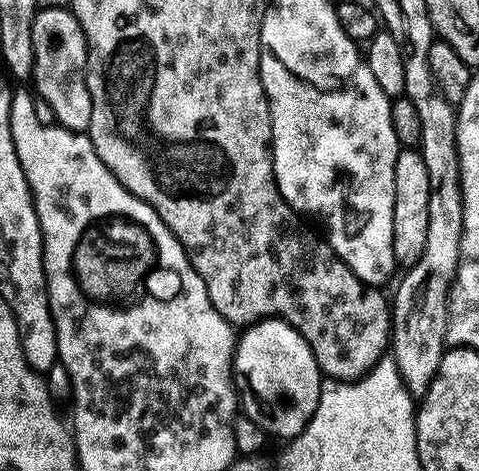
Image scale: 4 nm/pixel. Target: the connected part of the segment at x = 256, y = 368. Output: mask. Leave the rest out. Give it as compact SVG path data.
M280 319L258 321L242 333L245 334L236 338L233 351L233 386L237 388L240 412L259 423L259 427L264 429L270 438L298 437L319 407L319 395L323 384L323 374L315 363L311 347L301 338L299 331L295 331L286 321Z

